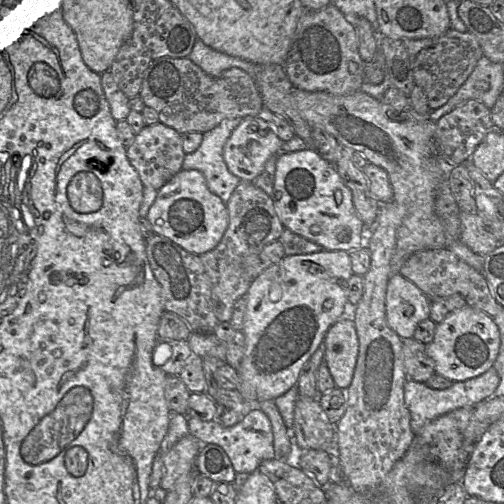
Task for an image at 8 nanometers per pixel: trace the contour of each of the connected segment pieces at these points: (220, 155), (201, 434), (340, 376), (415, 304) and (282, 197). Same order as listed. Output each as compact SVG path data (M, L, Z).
M243 118L226 119L203 133L201 145L195 152L185 155L182 165L183 170L200 171L210 191L226 204L242 180L228 169L224 159L224 146L242 120Z
M260 409L251 410L239 423L224 427L218 419L202 421L187 417L189 433L201 444L216 444L229 457L236 473L251 474L258 470L262 461L275 459L272 426L267 415Z
M350 315L342 317L328 329L323 345L324 361L335 386L347 389L354 376L359 352L356 328Z
M400 274L388 280L386 320L401 339L413 338L417 325L430 318L431 300L411 281Z
M315 149L279 153L273 201L286 229L319 244L323 250L351 252L361 248L363 222L353 205L352 193L335 165Z

